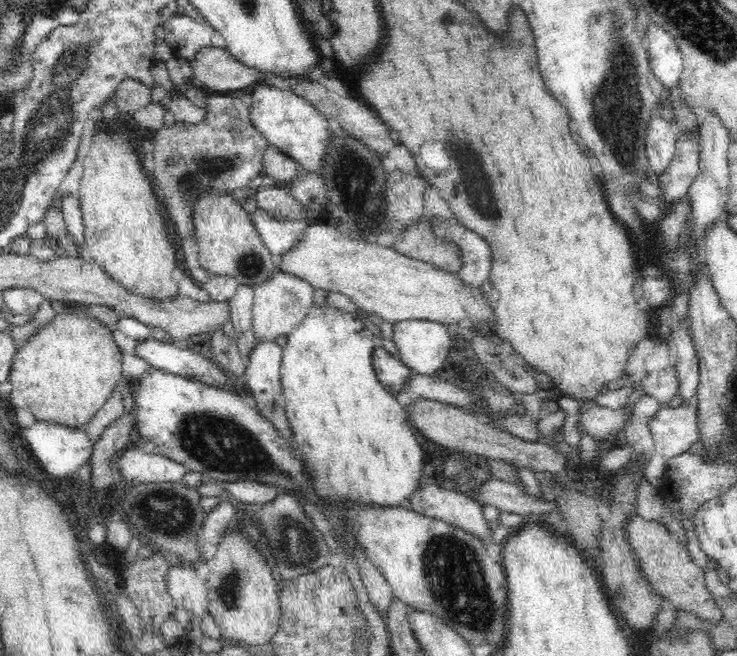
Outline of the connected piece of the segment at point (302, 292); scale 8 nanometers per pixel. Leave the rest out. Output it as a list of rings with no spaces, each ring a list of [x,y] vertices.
[[[279,267],[262,284],[253,287],[251,329],[257,342],[260,340],[279,342],[282,336],[288,336],[310,310],[314,290],[315,288],[305,280],[292,276],[289,272],[282,272]]]

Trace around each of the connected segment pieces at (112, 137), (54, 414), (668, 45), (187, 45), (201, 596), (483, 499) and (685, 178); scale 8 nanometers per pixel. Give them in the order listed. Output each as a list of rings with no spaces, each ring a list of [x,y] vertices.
[[[100,130],[92,138],[92,146],[82,160],[84,176],[79,181],[80,205],[84,223],[84,240],[86,241],[86,254],[89,260],[108,273],[109,278],[121,284],[125,290],[144,298],[164,300],[167,297],[178,296],[178,283],[174,278],[176,269],[175,248],[172,240],[168,240],[166,231],[168,224],[162,224],[160,210],[156,208],[159,200],[152,194],[150,180],[144,168],[138,164],[138,156],[134,146],[128,142],[128,130]]]
[[[70,308],[66,314],[60,314],[58,318],[53,318],[52,322],[48,326],[44,326],[36,336],[32,335],[32,338],[28,339],[28,342],[24,346],[20,346],[20,350],[14,355],[10,374],[7,380],[12,384],[12,392],[10,392],[10,398],[6,398],[10,402],[10,406],[14,410],[15,407],[25,409],[29,411],[36,421],[46,422],[46,423],[56,423],[60,426],[80,429],[83,425],[88,425],[90,420],[94,418],[94,415],[102,409],[109,397],[112,395],[115,388],[118,388],[118,383],[121,380],[122,366],[120,366],[120,347],[116,346],[114,338],[112,338],[112,332],[108,328],[107,324],[96,320],[95,318],[80,318],[74,308]]]
[[[651,22],[647,29],[646,39],[650,67],[654,76],[664,88],[674,88],[679,83],[680,75],[684,70],[684,58],[671,34]]]
[[[187,15],[170,16],[163,24],[165,42],[172,49],[174,57],[188,62],[194,61],[202,46],[211,46],[210,38],[214,32],[212,27],[205,27],[197,19]]]
[[[192,566],[174,567],[167,576],[169,600],[189,612],[192,617],[201,618],[208,613],[209,584],[200,579]]]
[[[492,478],[484,481],[476,491],[476,501],[482,506],[496,506],[501,512],[513,512],[524,516],[542,515],[557,510],[558,504],[544,496],[534,498],[515,483]]]
[[[694,131],[693,135],[685,136],[685,139],[677,140],[674,160],[670,166],[662,172],[660,186],[662,186],[662,198],[664,206],[666,200],[672,203],[684,196],[690,188],[690,184],[696,180],[700,170],[700,131]]]

